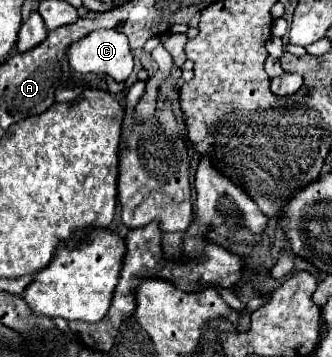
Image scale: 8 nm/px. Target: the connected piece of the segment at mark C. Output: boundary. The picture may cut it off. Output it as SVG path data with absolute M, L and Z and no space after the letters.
M101 29L69 47L69 63L77 73L103 73L121 83L133 71L133 53L123 33Z

